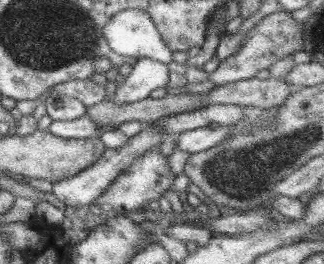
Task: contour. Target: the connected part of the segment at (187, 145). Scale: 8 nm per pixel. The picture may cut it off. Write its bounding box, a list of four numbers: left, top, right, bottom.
[174,126,229,154]

